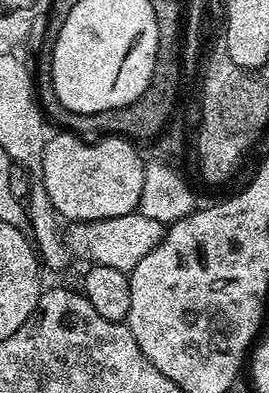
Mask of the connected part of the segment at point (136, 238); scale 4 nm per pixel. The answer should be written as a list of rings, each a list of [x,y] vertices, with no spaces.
[[[137,210],[118,218],[73,223],[67,229],[66,239],[73,257],[81,256],[82,259],[88,260],[89,265],[114,266],[114,270],[130,274],[134,266],[138,266],[138,262],[142,262],[142,258],[146,258],[146,254],[150,254],[154,246],[158,246],[165,231],[165,225],[154,222],[154,218],[146,218]]]

